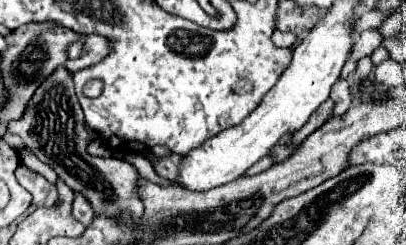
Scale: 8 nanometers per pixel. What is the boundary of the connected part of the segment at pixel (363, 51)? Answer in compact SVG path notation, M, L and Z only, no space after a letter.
M365 30L365 32L361 32L361 34L359 34L359 40L357 40L355 46L353 46L353 52L351 52L349 62L347 62L347 64L343 66L343 70L341 70L341 80L345 80L345 78L357 68L357 62L359 62L361 58L371 56L373 50L381 46L381 42L383 42L383 38L379 36L377 30Z

